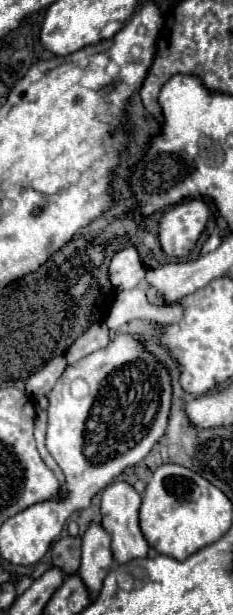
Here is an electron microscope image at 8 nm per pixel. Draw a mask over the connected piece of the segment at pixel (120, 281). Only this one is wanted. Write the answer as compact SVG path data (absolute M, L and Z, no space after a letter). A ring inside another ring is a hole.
M136 246L122 248L110 262L110 282L116 290L130 290L138 286L146 276L146 268L140 260Z

